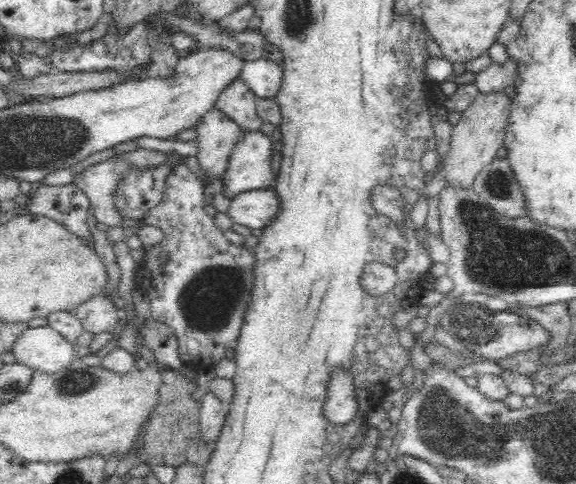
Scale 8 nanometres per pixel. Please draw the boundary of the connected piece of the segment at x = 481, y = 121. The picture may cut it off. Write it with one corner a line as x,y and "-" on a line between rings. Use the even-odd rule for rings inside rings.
503,91
479,93
472,103
461,112
458,123
452,127
449,153
443,161
446,185
472,189
479,171
497,158
497,151
503,146
505,129
511,115
512,99

